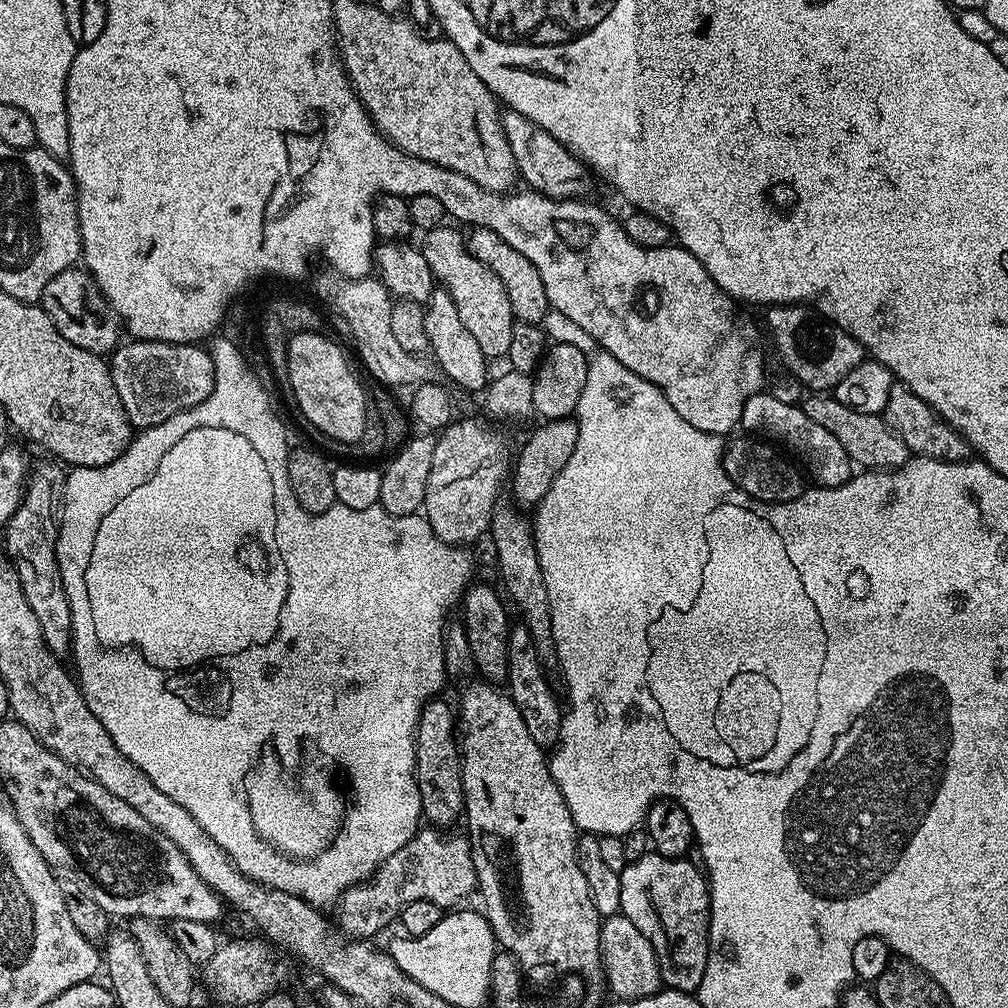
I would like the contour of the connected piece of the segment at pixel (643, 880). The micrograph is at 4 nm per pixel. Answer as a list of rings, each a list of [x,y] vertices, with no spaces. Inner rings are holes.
[[[655,850],[636,860],[629,860],[619,874],[622,886],[620,911],[630,918],[630,922],[634,922],[634,926],[638,926],[638,930],[642,930],[642,934],[646,934],[646,938],[650,938],[650,946],[654,946],[654,954],[658,958],[663,987],[689,994],[699,993],[708,961],[708,912],[712,908],[705,874],[695,869],[691,859],[675,860],[669,856],[660,856]]]

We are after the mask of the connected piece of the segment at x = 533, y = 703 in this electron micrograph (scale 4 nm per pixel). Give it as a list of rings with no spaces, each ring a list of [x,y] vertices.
[[[516,622],[508,630],[508,679],[506,691],[516,703],[516,709],[522,714],[522,722],[526,722],[526,730],[530,730],[530,738],[538,742],[545,750],[555,749],[560,742],[560,722],[562,704],[556,701],[552,693],[552,684],[548,681],[549,673],[538,658],[538,650],[534,646],[534,638],[530,638],[530,630],[522,622]]]

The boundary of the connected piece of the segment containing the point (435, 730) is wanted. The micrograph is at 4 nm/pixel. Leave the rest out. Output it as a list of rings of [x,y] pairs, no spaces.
[[[433,698],[424,705],[416,727],[416,785],[422,802],[423,819],[440,830],[448,830],[444,828],[464,816],[464,787],[457,732],[453,705],[451,708],[444,698]]]

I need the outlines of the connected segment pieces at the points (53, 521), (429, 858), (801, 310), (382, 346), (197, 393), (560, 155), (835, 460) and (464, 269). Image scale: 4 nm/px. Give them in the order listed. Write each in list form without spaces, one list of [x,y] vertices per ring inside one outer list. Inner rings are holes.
[[[48,463],[52,464],[40,464],[37,468],[35,465],[31,469],[18,510],[14,510],[10,522],[2,530],[3,551],[12,561],[12,568],[20,579],[22,594],[26,602],[30,602],[30,610],[34,610],[34,618],[38,618],[46,646],[56,657],[64,658],[72,647],[72,611],[62,586],[62,574],[56,557],[56,536],[60,532],[58,513],[62,508],[58,490],[63,489],[66,476],[63,471],[60,473],[59,463]]]
[[[424,826],[416,833],[416,836],[406,842],[406,846],[402,846],[402,850],[398,850],[394,854],[390,854],[390,858],[386,858],[386,862],[382,862],[379,868],[363,880],[361,884],[355,884],[353,888],[347,888],[343,896],[338,901],[338,909],[340,908],[340,920],[338,919],[338,927],[345,937],[354,940],[371,941],[372,936],[376,936],[388,923],[395,921],[399,917],[400,912],[410,902],[434,902],[438,907],[445,910],[455,909],[468,895],[477,891],[476,871],[474,870],[474,862],[472,861],[472,846],[468,843],[467,835],[452,836],[447,840],[447,835],[441,834],[435,827]]]
[[[774,304],[767,309],[768,332],[780,360],[816,394],[834,390],[866,358],[864,347],[849,332],[802,304]]]
[[[324,270],[316,280],[316,292],[320,295],[321,302],[340,319],[341,326],[348,331],[349,338],[356,343],[356,352],[360,355],[365,370],[374,379],[381,380],[384,384],[408,384],[407,386],[433,379],[429,361],[423,355],[402,350],[394,338],[394,330],[390,330],[390,310],[394,300],[380,279],[349,280],[331,270]]]
[[[133,339],[111,353],[112,381],[133,429],[153,428],[166,418],[198,406],[214,390],[216,367],[207,347]]]
[[[511,110],[501,111],[500,121],[506,134],[506,142],[510,142],[510,154],[514,154],[516,171],[519,179],[524,180],[529,189],[541,192],[555,200],[575,200],[587,197],[589,171],[583,160],[572,155],[567,146],[558,143],[546,130],[542,130],[530,118]]]
[[[768,390],[754,394],[746,402],[746,406],[742,406],[739,427],[748,431],[745,433],[756,438],[763,438],[781,449],[789,448],[797,456],[795,459],[802,465],[803,471],[809,477],[812,475],[816,479],[813,481],[819,487],[837,488],[850,479],[850,471],[848,472],[850,461],[848,455],[842,450],[842,442],[838,442],[838,438],[834,438],[830,430],[818,426],[818,422],[810,422],[810,418],[804,416],[803,407],[796,405],[795,408],[794,405],[771,396]]]
[[[449,226],[431,228],[423,233],[422,251],[430,266],[433,277],[447,290],[450,298],[454,298],[454,306],[458,306],[458,318],[470,330],[474,342],[478,342],[482,354],[489,358],[507,357],[510,350],[510,333],[518,323],[512,314],[510,298],[506,296],[506,286],[502,286],[498,274],[490,270],[474,254],[468,251],[463,235],[459,236]]]

